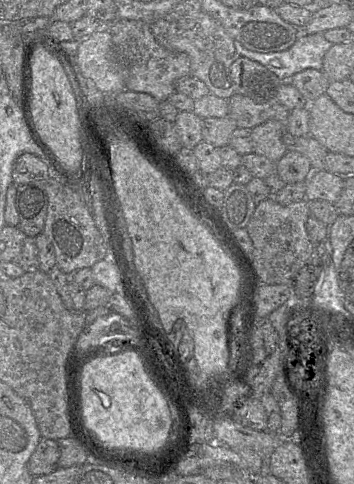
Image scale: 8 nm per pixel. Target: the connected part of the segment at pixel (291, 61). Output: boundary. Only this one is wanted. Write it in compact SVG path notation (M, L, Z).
M301 32L299 38L287 50L271 53L250 51L234 41L238 57L256 61L272 71L281 81L289 81L295 74L306 69L322 70L323 58L333 46L323 33Z

